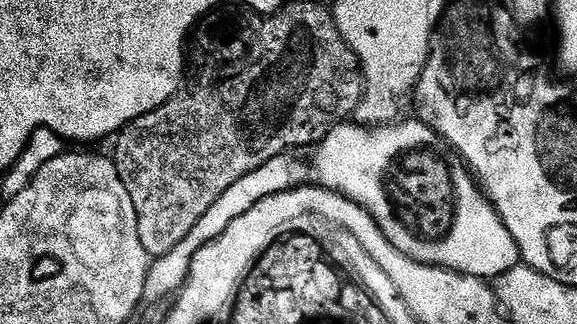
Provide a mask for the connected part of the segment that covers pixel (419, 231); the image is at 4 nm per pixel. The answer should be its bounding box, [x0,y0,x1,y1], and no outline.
[312,119,521,279]

